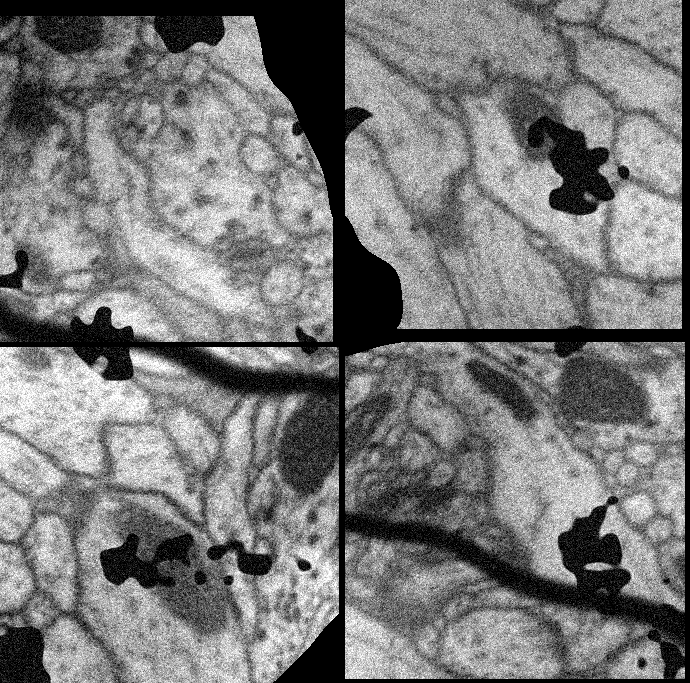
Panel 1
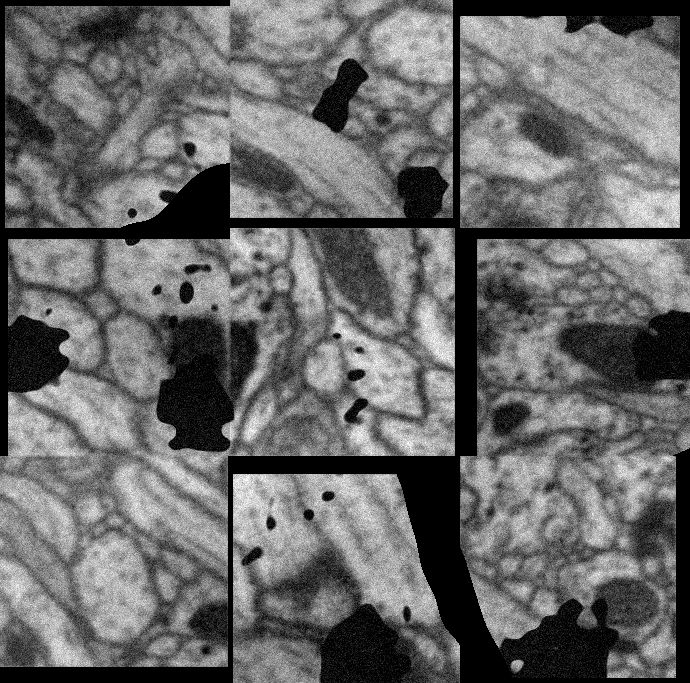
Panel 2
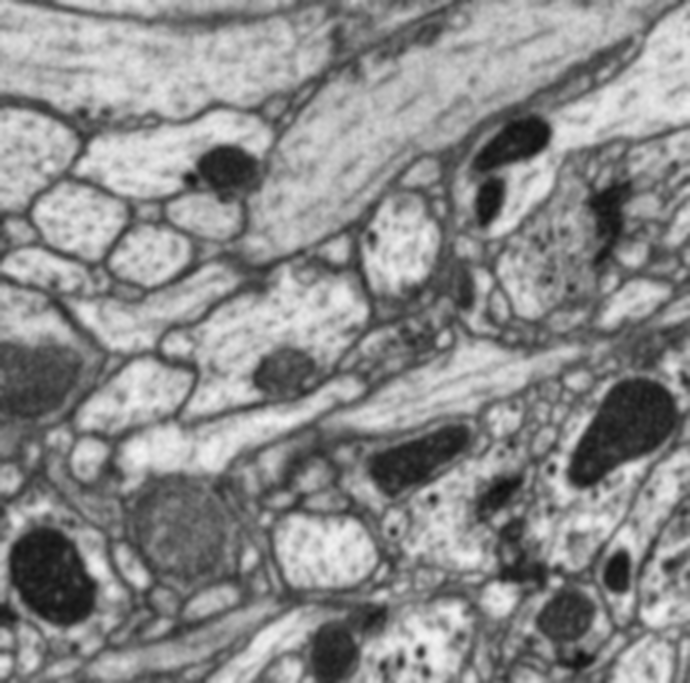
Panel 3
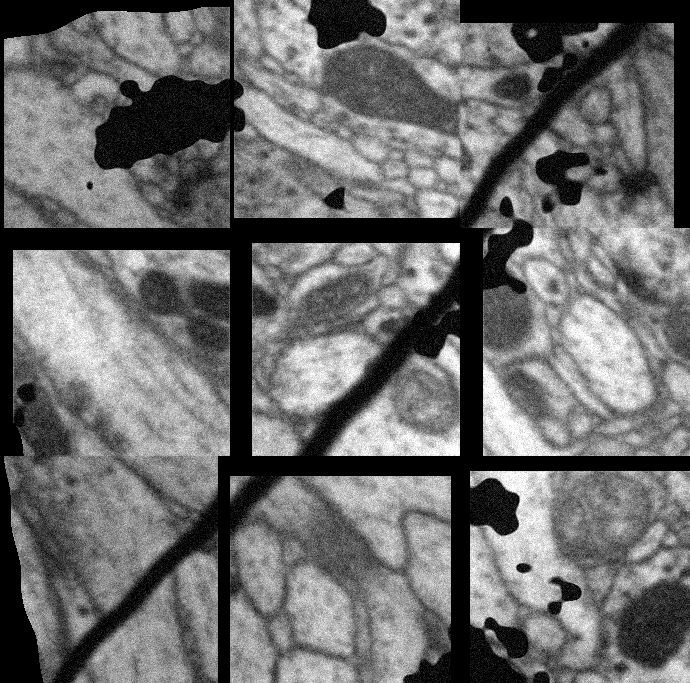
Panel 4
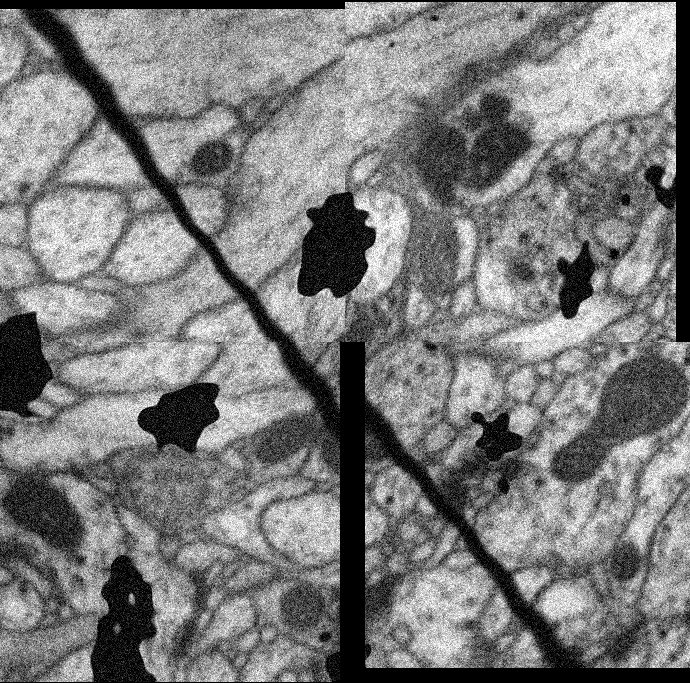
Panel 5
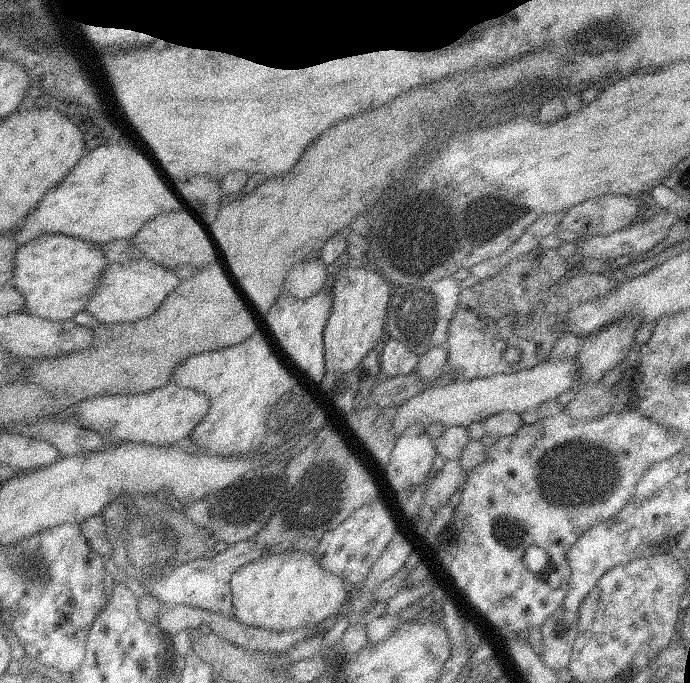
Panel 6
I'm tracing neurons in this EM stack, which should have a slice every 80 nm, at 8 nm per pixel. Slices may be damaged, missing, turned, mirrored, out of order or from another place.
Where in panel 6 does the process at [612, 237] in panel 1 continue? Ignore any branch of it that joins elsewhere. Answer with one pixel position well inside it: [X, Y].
[60, 273]

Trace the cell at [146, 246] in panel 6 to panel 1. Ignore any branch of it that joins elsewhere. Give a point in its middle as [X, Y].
[588, 116]

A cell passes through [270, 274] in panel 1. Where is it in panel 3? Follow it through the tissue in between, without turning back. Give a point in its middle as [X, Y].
[289, 671]

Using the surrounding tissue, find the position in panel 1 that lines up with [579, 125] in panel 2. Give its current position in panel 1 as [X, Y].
[363, 609]

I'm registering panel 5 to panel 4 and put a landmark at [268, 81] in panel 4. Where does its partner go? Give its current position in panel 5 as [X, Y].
[643, 323]

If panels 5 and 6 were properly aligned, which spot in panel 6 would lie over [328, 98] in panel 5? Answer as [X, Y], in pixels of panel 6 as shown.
[309, 170]

